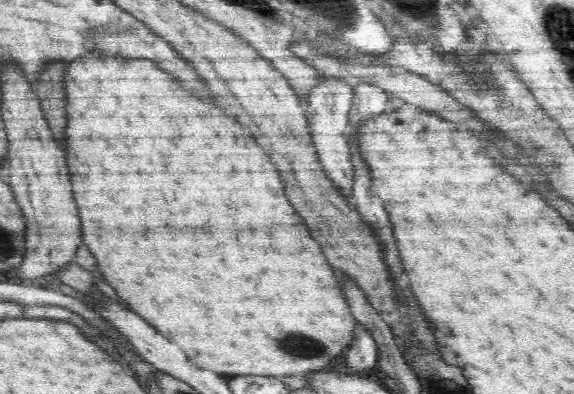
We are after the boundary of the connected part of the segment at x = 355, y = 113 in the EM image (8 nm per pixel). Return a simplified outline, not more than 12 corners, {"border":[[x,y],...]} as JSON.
{"border":[[360,81],[350,125],[386,109],[388,93]]}

